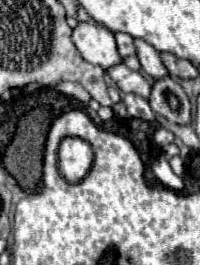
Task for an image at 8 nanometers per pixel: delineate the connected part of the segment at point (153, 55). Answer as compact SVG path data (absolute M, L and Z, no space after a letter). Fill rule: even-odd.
M135 40L135 46L137 46L137 58L141 60L141 68L155 80L161 80L161 78L169 78L169 72L167 68L161 64L161 58L159 58L159 52L149 46L145 40Z

